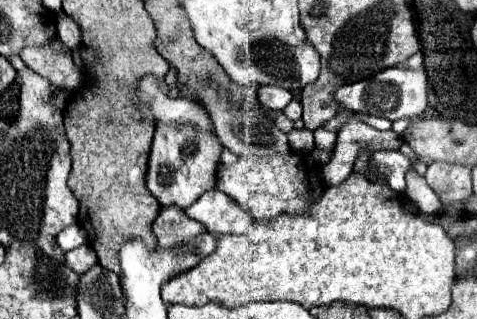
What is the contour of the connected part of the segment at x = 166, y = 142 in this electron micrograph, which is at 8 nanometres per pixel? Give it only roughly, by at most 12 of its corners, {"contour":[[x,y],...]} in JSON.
{"contour":[[191,123],[155,129],[147,189],[187,209],[213,189],[221,143]]}

